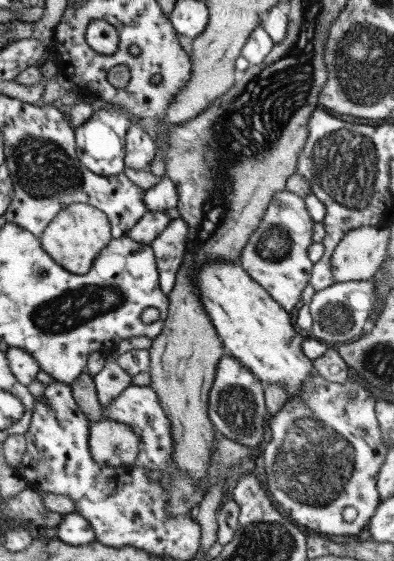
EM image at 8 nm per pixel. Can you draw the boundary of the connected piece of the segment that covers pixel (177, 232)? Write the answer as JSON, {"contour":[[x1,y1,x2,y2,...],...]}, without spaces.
{"contour":[[172,215,168,225,149,243,158,270,160,291,172,291,175,275,183,262,187,225,185,221]]}

